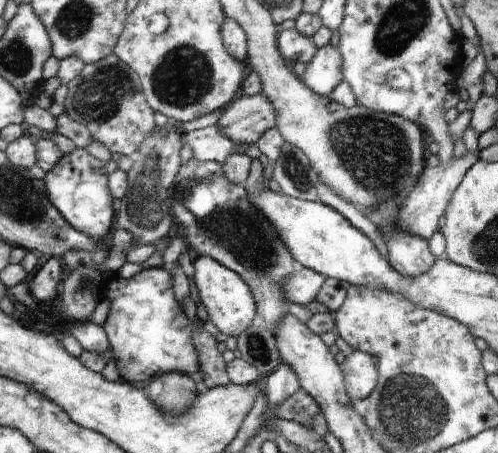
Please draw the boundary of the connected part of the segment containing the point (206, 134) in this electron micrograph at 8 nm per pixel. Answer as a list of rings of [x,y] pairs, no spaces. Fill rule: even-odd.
[[[208,126],[183,134],[184,142],[193,151],[193,156],[201,161],[217,162],[221,165],[235,152],[236,143],[223,135],[220,127]]]

